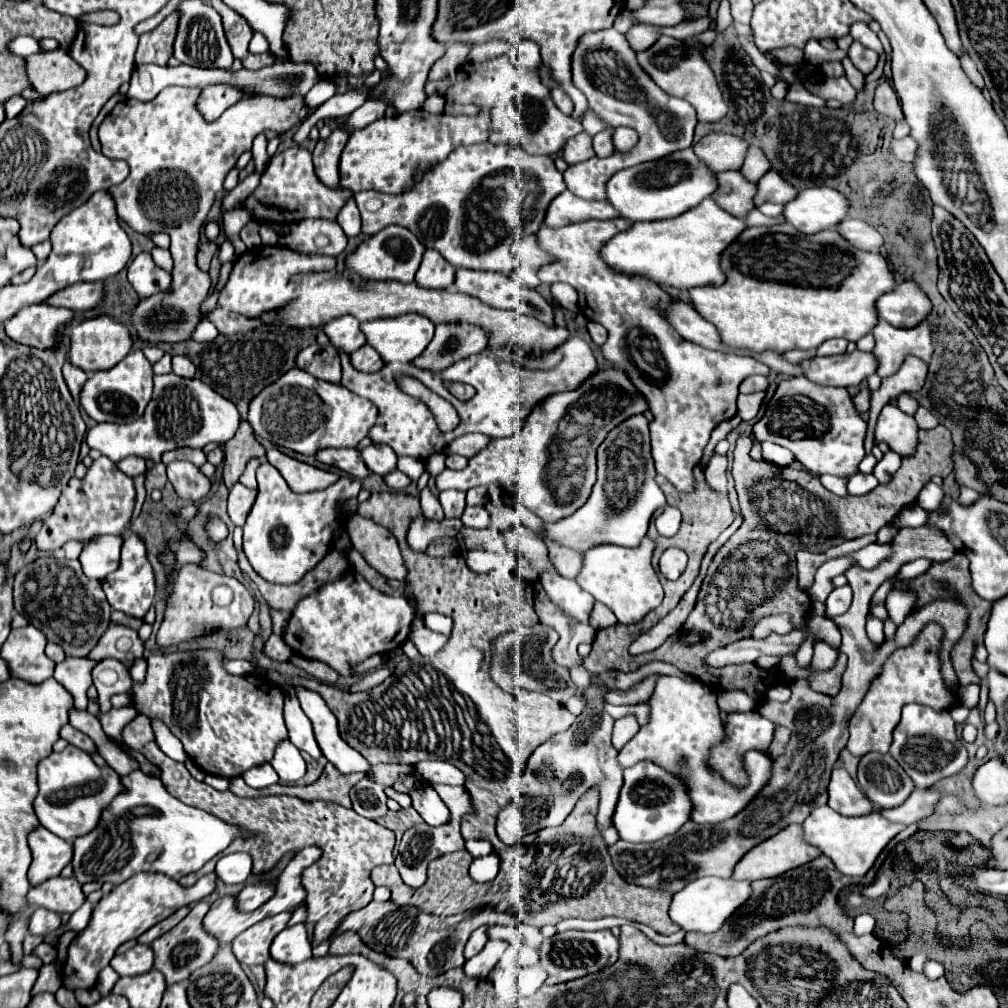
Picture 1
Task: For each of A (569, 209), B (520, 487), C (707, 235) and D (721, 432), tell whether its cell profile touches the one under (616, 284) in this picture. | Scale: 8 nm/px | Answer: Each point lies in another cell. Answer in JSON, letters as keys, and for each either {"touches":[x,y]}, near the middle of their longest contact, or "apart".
{"A":{"touches":[580,221]},"B":{"touches":[632,382]},"C":{"touches":[623,270]},"D":{"touches":[711,432]}}

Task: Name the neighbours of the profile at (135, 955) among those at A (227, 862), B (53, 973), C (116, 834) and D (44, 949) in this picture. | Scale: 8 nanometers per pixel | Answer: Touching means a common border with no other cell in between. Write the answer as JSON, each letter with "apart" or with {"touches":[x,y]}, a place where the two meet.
{"A":"apart","B":"apart","C":"apart","D":"apart"}

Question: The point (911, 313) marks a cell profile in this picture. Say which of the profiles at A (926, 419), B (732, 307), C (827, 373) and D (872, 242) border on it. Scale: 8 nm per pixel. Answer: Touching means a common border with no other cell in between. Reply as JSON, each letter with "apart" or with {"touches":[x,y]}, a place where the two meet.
{"A":"apart","B":{"touches":[878,299]},"C":"apart","D":"apart"}

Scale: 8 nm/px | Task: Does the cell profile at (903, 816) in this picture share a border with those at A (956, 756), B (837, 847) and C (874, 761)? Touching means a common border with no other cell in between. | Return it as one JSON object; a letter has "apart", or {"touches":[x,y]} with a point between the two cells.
{"A":{"touches":[923,788]},"B":{"touches":[891,820]},"C":{"touches":[899,804]}}

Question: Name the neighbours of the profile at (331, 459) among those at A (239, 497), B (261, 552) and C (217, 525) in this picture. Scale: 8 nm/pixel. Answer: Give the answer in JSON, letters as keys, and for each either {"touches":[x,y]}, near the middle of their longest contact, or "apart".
{"A":"apart","B":{"touches":[356,478]},"C":"apart"}

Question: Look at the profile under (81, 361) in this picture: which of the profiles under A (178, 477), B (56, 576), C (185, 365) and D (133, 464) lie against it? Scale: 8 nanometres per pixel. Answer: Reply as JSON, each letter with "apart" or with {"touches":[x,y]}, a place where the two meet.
{"A":"apart","B":"apart","C":"apart","D":"apart"}

